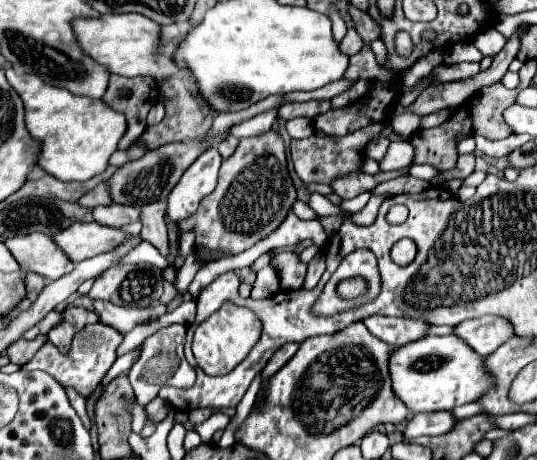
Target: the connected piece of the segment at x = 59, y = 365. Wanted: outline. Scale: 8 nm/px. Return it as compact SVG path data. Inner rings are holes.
M97 322L97 324L85 326L83 330L79 330L75 334L73 344L71 344L71 352L67 356L63 356L51 342L45 342L41 346L41 350L27 364L23 364L23 370L43 370L43 372L51 374L55 380L59 380L63 386L71 386L81 396L89 396L101 384L101 378L115 362L117 348L121 342L123 342L123 334L117 328L107 326L103 322Z

